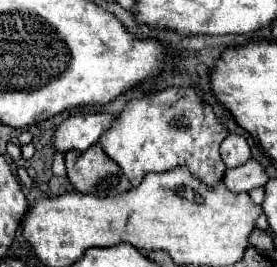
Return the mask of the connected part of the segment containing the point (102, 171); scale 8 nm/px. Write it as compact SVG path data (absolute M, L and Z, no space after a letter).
M98 143L86 151L66 153L66 173L74 189L80 193L106 197L124 193L132 187L122 169L110 161L110 157L102 155Z

